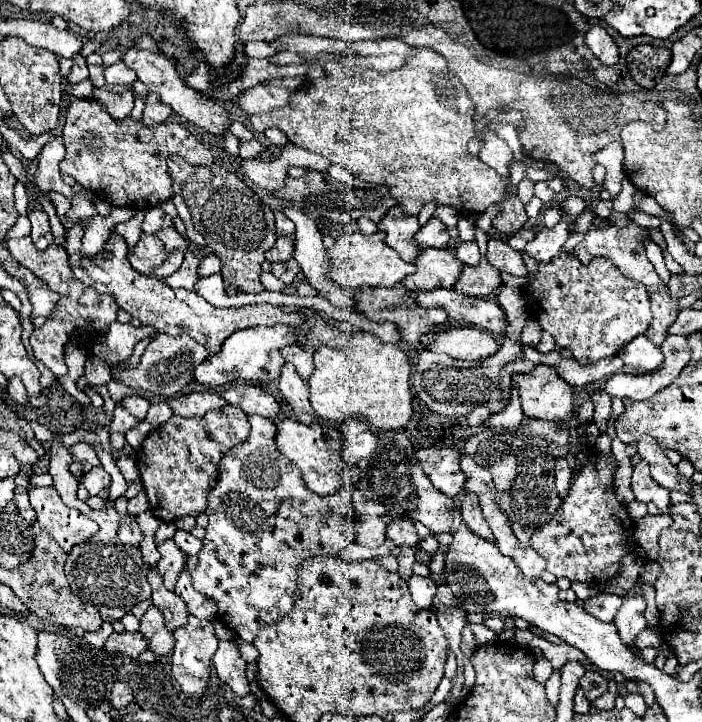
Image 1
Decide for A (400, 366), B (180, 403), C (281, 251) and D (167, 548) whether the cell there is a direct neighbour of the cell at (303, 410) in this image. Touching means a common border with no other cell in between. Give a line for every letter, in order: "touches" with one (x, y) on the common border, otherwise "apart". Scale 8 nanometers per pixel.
A: touches (309, 400)
B: apart
C: apart
D: apart

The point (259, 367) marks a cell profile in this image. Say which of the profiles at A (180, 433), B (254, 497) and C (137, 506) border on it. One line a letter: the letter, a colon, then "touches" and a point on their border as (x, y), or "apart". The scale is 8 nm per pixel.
A: apart
B: apart
C: apart

